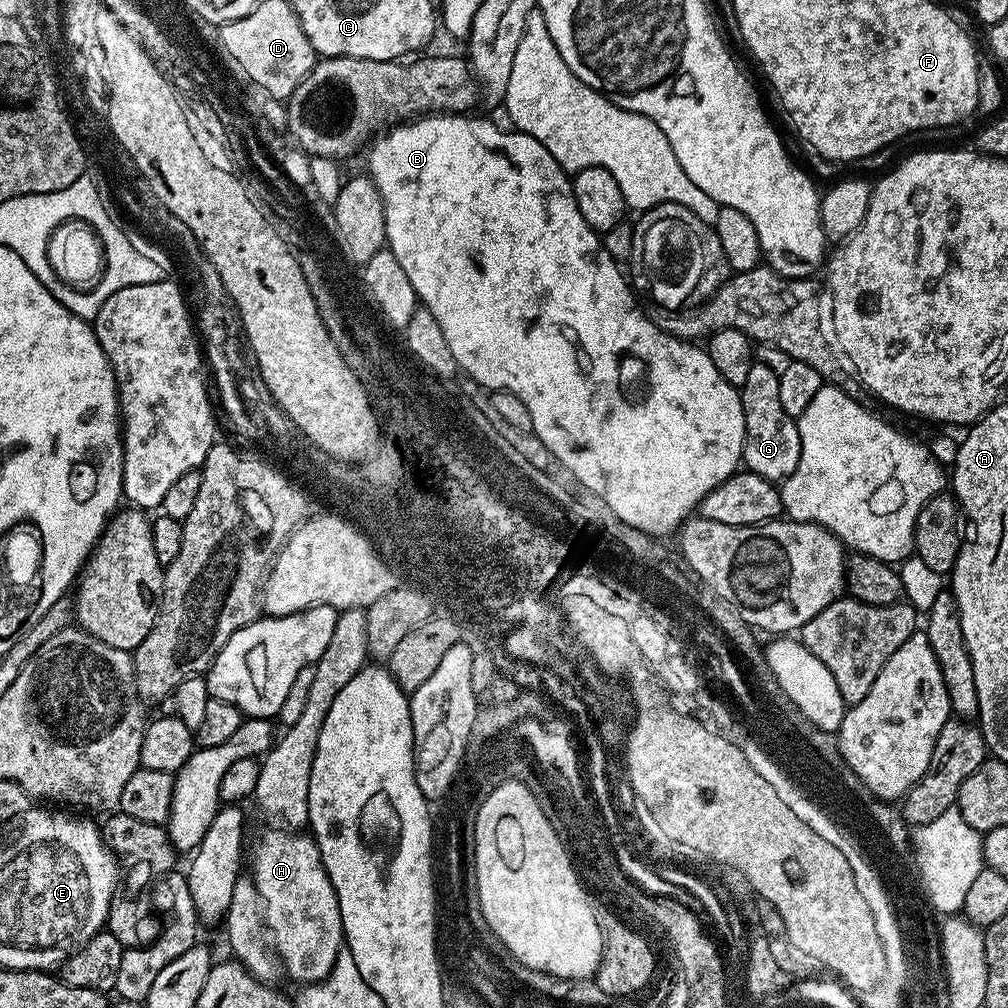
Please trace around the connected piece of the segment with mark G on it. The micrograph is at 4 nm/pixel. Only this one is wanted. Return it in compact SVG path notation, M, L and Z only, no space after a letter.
M754 362L750 375L739 388L742 414L744 415L744 455L745 469L773 482L783 482L798 466L802 454L800 431L796 425L797 417L786 414L782 406L782 394L778 390L780 374L770 370L770 366Z

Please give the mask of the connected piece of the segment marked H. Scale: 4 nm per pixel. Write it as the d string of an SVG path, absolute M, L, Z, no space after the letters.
M280 826L265 827L265 832L252 848L250 875L260 895L262 920L270 933L270 944L282 961L282 968L301 985L317 984L332 973L334 962L341 948L345 947L342 910L338 906L338 894L324 869L322 854L315 840L308 834L297 834Z

